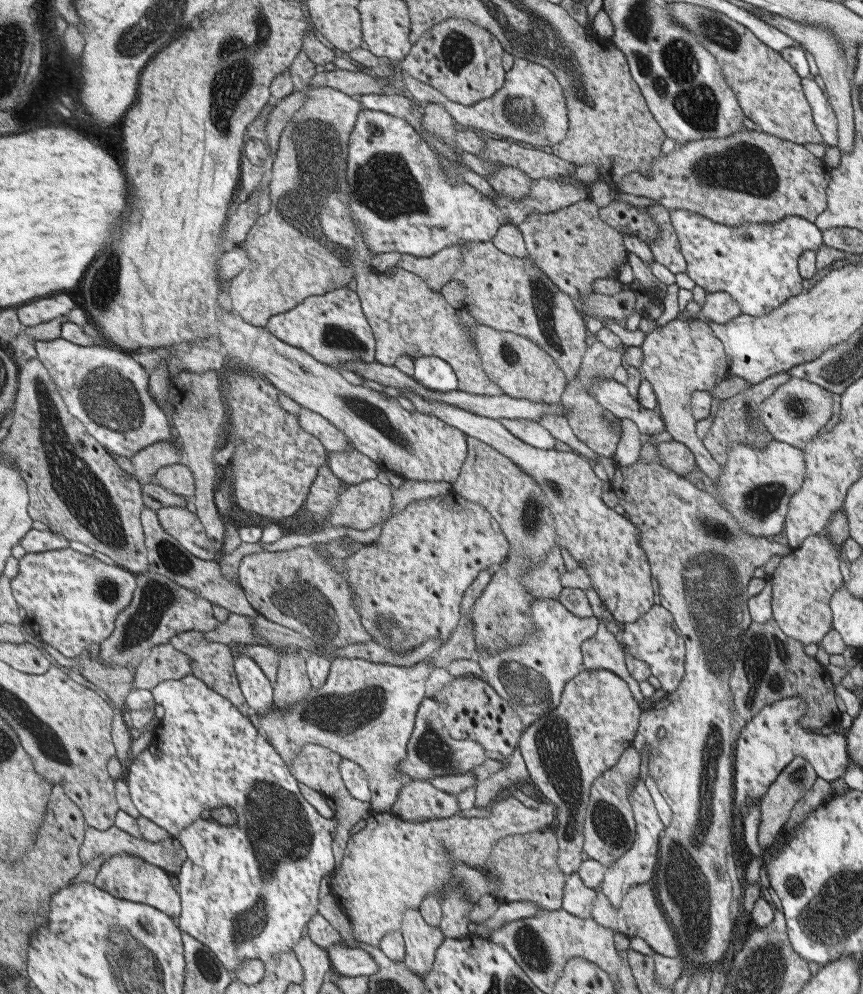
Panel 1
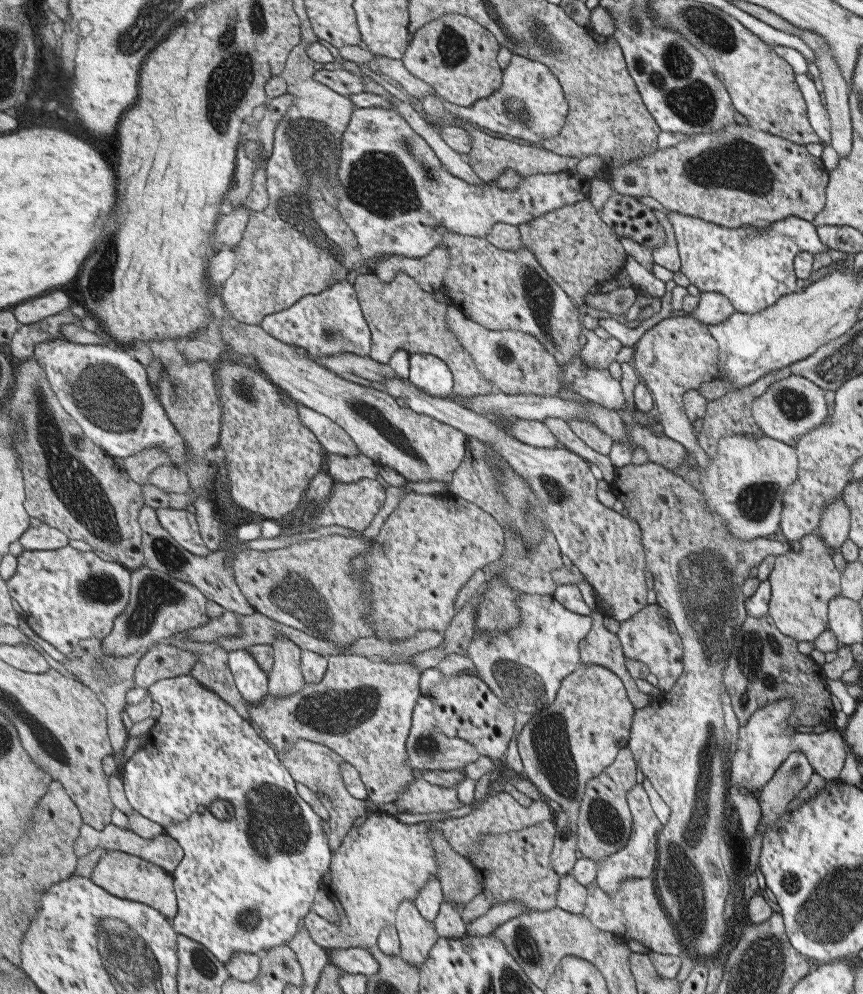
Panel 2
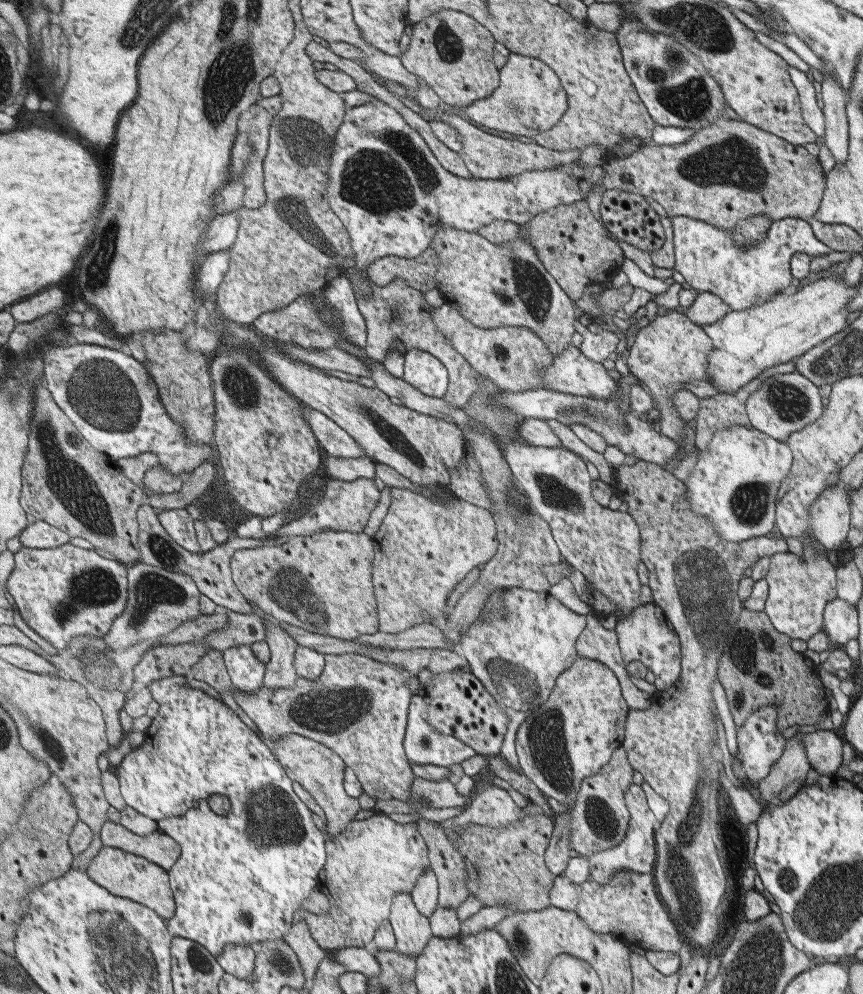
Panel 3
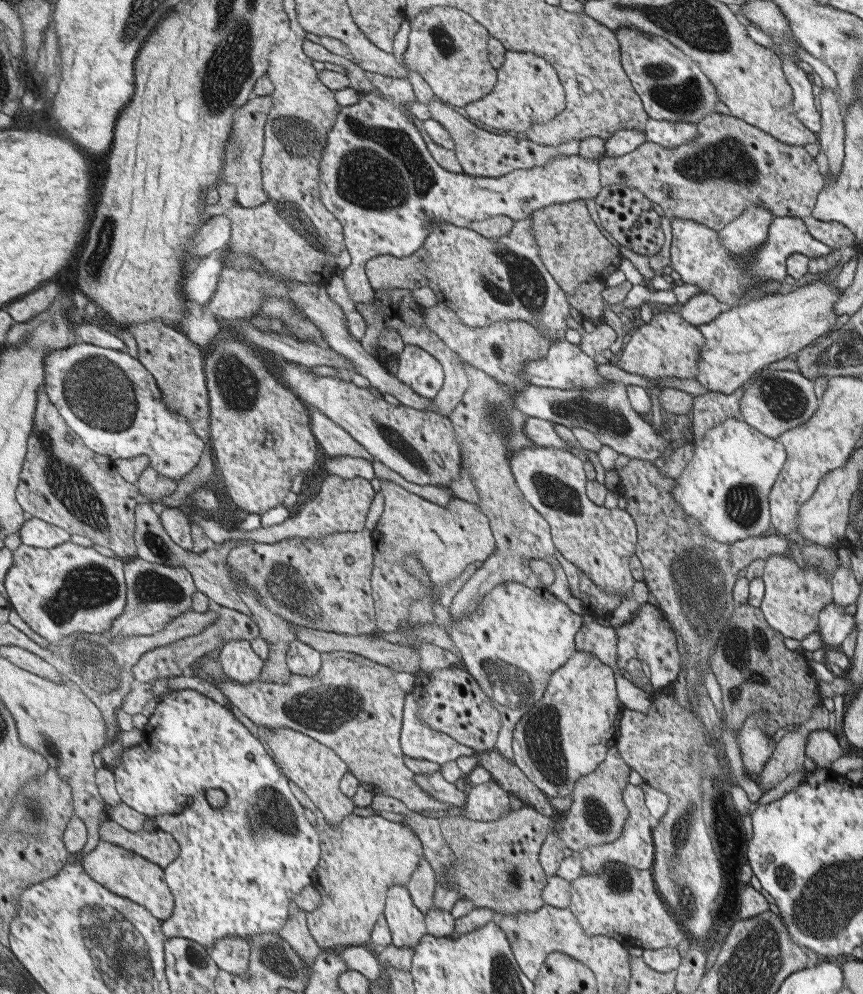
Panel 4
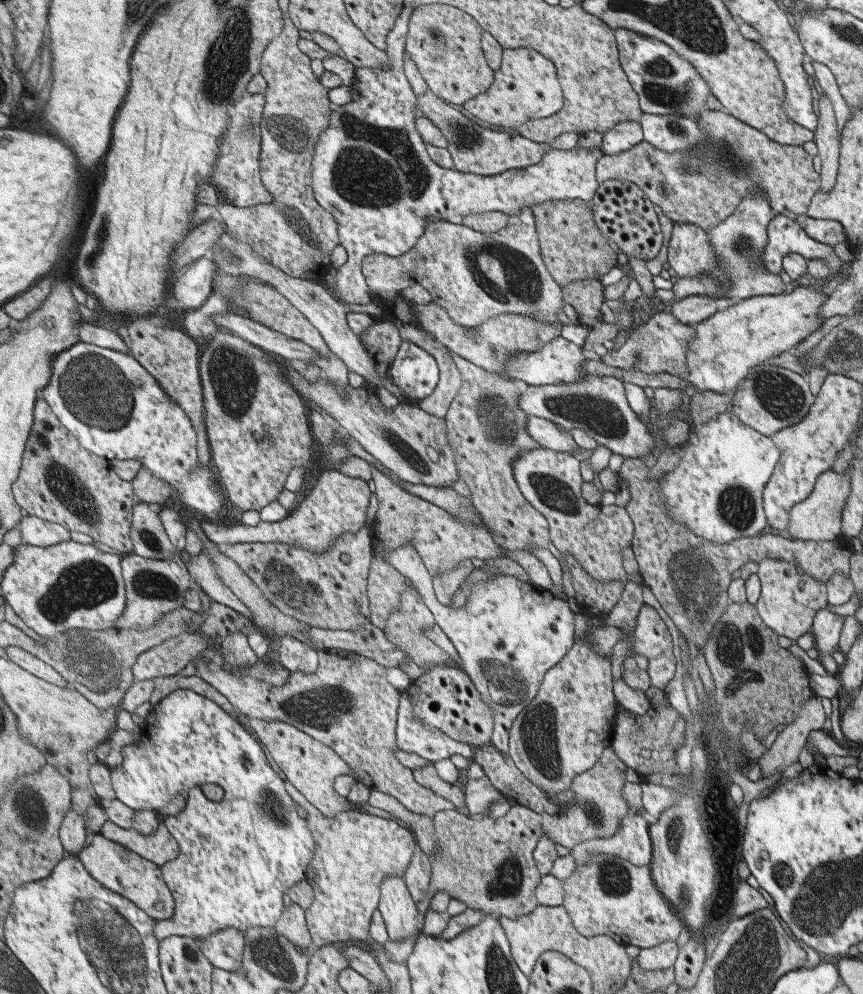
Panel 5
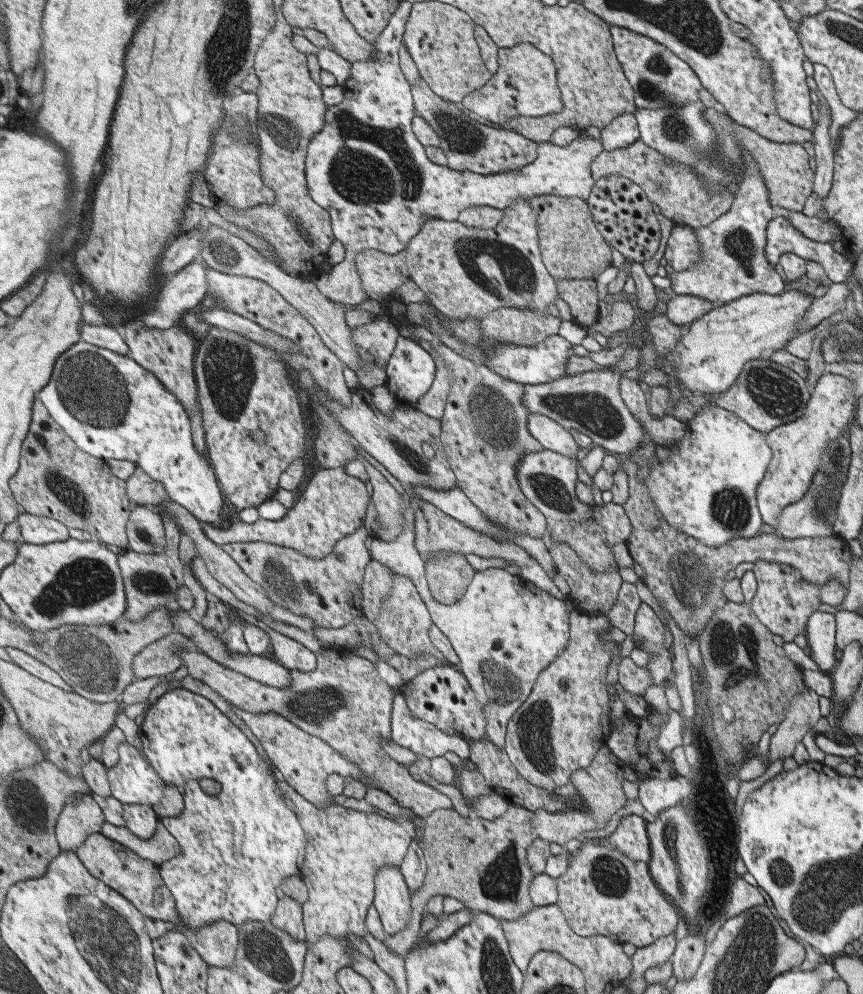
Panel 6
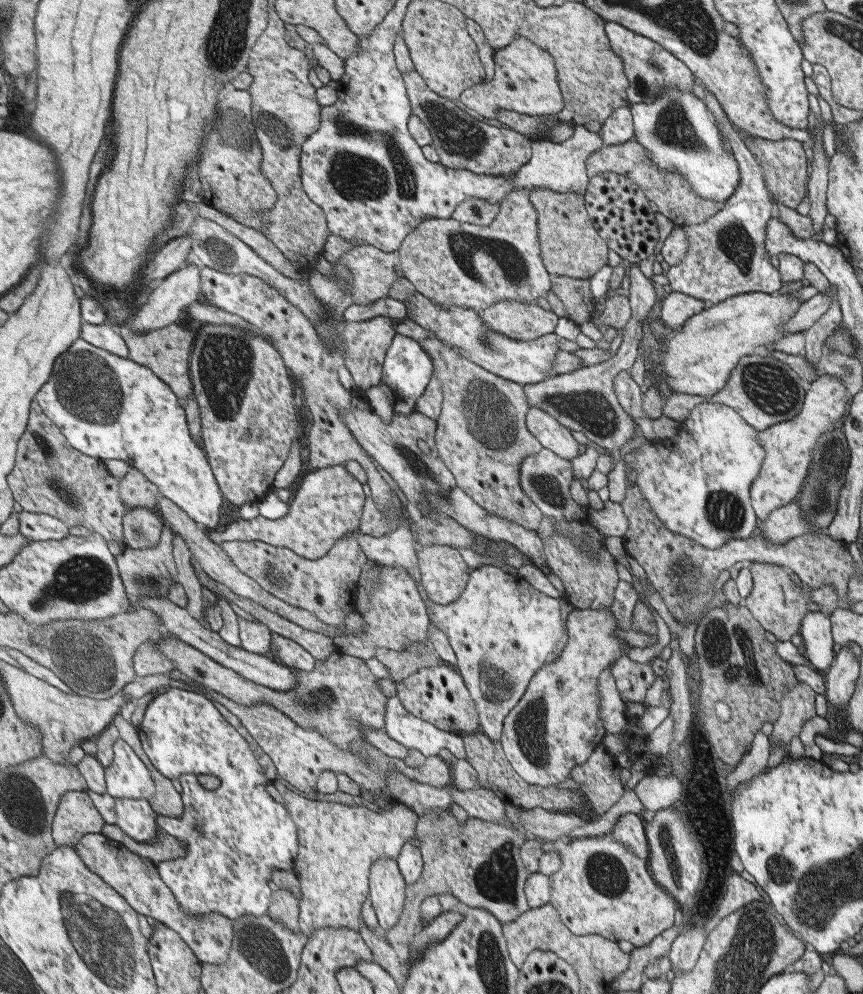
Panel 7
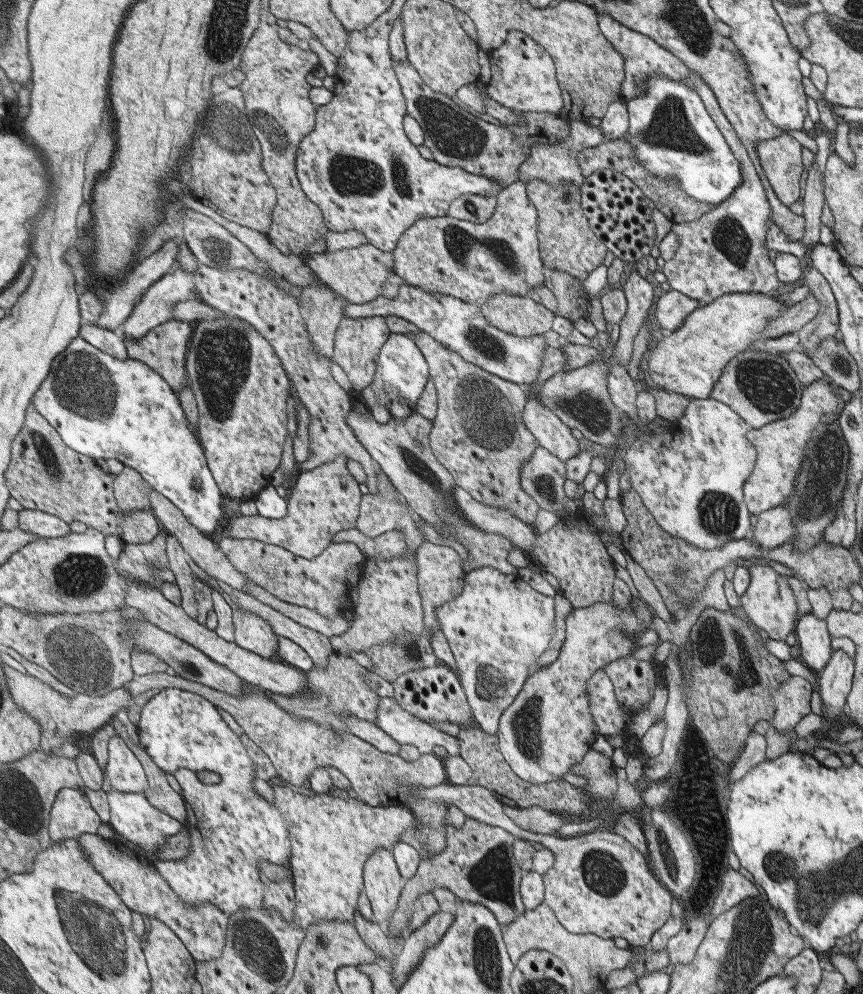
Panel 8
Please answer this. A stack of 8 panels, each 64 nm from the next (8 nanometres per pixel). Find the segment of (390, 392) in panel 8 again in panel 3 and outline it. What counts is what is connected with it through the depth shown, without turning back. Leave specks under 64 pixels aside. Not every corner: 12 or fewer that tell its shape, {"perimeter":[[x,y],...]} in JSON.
{"perimeter":[[403,352],[401,379],[441,399],[447,370],[428,352]]}

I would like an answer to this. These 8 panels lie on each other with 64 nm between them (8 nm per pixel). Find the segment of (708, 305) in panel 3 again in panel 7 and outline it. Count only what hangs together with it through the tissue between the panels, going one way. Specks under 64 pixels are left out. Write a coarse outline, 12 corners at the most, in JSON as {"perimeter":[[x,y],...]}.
{"perimeter":[[672,291],[661,301],[661,322],[677,330],[707,304]]}

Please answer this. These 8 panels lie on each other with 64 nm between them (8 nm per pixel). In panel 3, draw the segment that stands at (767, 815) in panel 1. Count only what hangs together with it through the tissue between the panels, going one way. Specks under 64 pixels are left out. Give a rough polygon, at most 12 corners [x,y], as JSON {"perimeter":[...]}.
{"perimeter":[[797,737],[770,774],[755,784],[759,805],[781,805],[777,794],[795,779],[805,780],[810,764]]}

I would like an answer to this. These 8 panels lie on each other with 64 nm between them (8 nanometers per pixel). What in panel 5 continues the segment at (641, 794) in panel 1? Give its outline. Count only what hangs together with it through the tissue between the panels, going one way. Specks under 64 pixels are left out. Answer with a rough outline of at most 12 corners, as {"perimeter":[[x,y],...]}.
{"perimeter":[[625,781],[628,811],[615,833],[571,847],[577,863],[607,853],[639,867],[650,864],[639,783]]}

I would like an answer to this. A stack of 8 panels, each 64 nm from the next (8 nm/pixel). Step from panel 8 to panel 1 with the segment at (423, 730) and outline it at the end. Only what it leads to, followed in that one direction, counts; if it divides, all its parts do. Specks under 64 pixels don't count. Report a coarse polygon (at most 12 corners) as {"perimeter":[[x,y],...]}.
{"perimeter":[[427,695],[402,773],[411,780],[460,776],[485,750],[455,740]]}

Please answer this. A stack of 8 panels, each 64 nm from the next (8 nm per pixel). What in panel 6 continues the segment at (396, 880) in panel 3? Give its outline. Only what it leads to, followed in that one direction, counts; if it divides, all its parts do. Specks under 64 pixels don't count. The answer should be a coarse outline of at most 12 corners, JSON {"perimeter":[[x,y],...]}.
{"perimeter":[[282,777],[310,838],[307,941],[366,933],[373,877],[399,868],[416,814],[323,809]]}

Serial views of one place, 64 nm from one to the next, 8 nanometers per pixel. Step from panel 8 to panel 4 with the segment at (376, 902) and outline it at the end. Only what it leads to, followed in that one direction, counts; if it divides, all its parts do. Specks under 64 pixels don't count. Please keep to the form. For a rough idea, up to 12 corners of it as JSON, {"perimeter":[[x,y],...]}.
{"perimeter":[[405,886],[388,890],[383,914],[392,944],[411,947],[427,934],[424,914]]}

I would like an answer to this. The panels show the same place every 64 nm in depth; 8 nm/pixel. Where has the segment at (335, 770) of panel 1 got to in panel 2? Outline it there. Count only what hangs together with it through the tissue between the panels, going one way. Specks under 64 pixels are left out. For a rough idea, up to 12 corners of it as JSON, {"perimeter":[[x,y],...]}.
{"perimeter":[[299,739],[278,751],[322,802],[330,844],[339,849],[355,818],[369,811],[346,787],[345,758]]}

